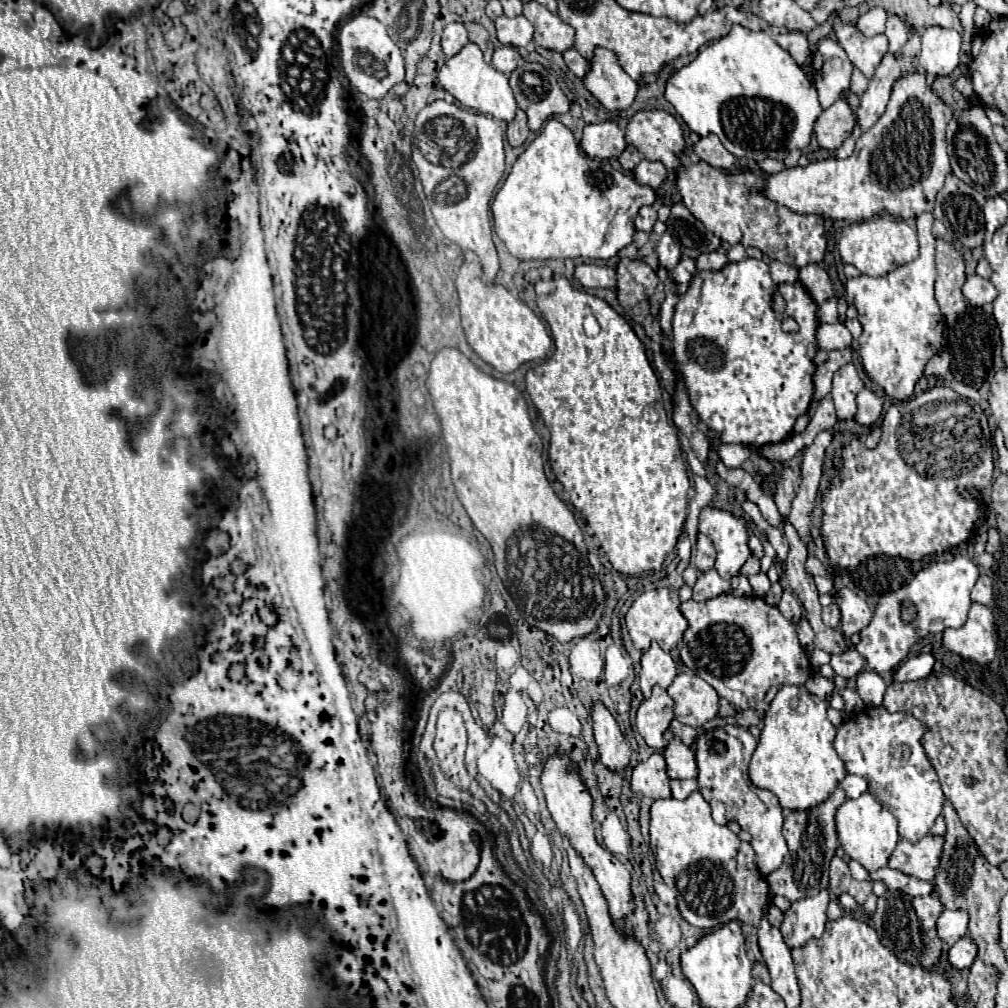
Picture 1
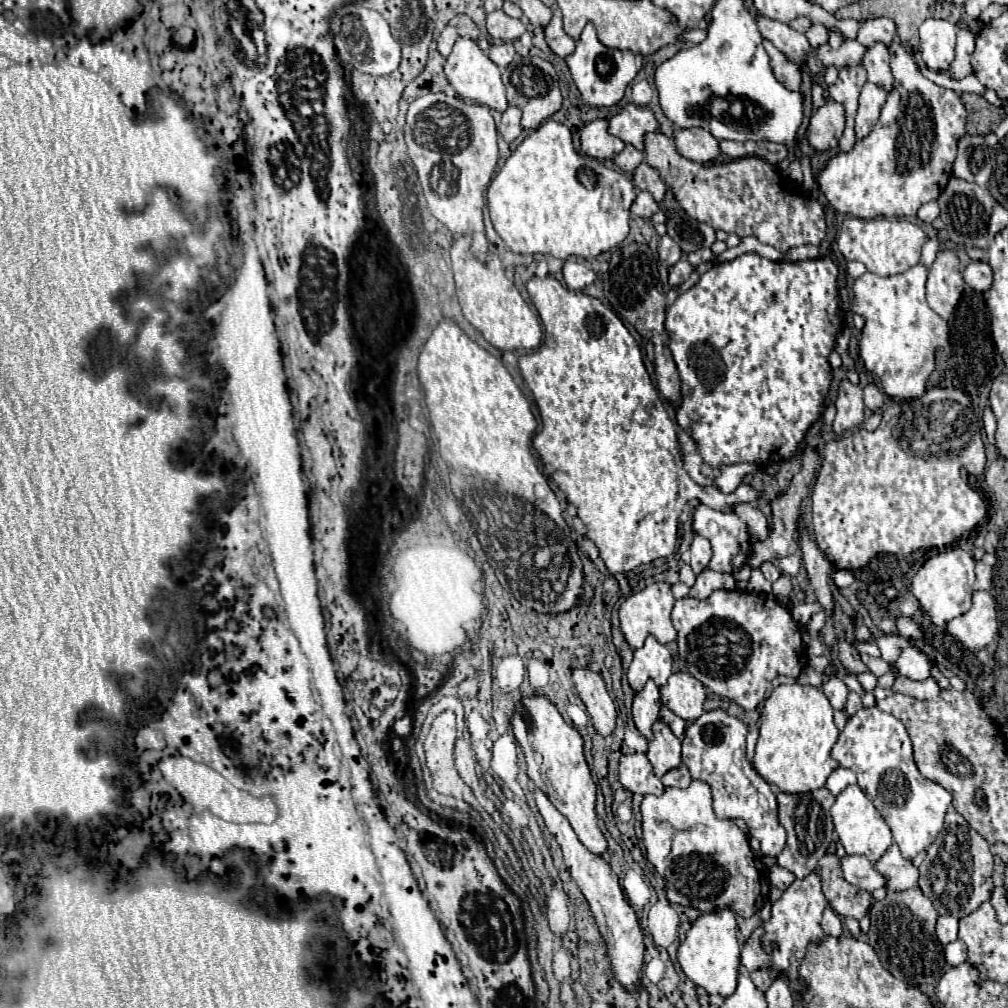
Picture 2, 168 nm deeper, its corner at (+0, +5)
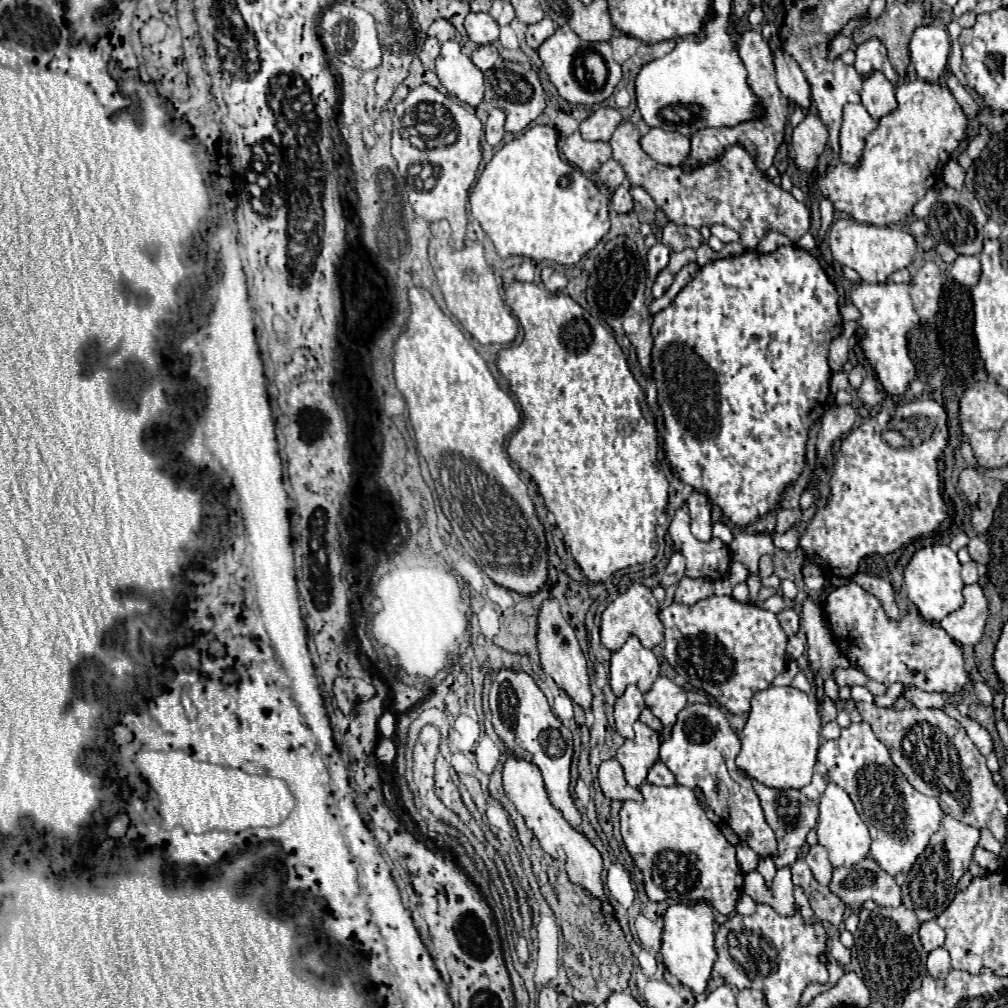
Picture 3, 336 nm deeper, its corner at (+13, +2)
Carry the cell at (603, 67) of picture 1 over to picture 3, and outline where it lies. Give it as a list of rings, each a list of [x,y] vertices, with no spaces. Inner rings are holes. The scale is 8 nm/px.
[[[568,25],[558,27],[556,33],[554,33],[552,37],[548,37],[548,39],[538,47],[538,55],[540,55],[540,59],[542,59],[544,67],[546,67],[546,73],[548,73],[550,81],[556,85],[560,97],[564,97],[568,103],[574,103],[574,105],[594,105],[594,103],[602,103],[602,101],[606,101],[606,99],[612,95],[614,87],[616,87],[618,81],[622,79],[622,69],[620,69],[620,65],[612,59],[612,47],[610,47],[610,43],[596,43],[596,45],[594,45],[594,51],[604,57],[606,67],[608,67],[608,79],[606,79],[606,83],[604,83],[602,89],[584,87],[584,85],[576,79],[576,75],[574,75],[574,61],[576,61],[578,53],[582,53],[584,49],[590,49],[590,47],[592,47],[592,45],[588,45],[586,41],[582,41]]]

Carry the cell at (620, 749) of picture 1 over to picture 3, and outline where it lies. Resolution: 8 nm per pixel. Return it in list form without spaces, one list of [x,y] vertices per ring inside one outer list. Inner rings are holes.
[[[556,599],[544,601],[540,615],[538,615],[538,649],[540,649],[540,663],[546,675],[550,675],[556,685],[570,695],[570,699],[580,705],[584,711],[592,707],[592,691],[590,691],[590,675],[586,667],[586,657],[580,649],[580,643],[560,613],[560,605]]]

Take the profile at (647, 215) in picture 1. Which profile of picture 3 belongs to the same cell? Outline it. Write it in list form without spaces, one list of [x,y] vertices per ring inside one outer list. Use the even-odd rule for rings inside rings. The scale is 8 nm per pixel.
[[[620,185],[614,195],[612,195],[612,209],[616,213],[630,213],[634,209],[634,201],[632,195],[628,191],[628,185]]]

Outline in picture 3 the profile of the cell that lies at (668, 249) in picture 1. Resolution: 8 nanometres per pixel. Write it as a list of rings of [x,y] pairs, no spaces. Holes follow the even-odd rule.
[[[656,243],[654,247],[650,247],[650,251],[648,251],[648,273],[650,273],[650,277],[656,277],[668,265],[668,255],[670,255],[670,249],[662,243]]]

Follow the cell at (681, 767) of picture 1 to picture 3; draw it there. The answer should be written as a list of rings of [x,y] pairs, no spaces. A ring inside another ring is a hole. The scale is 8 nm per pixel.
[[[636,721],[634,731],[636,731],[636,737],[632,741],[626,741],[618,749],[616,759],[624,767],[626,781],[634,787],[640,787],[646,781],[650,767],[658,761],[660,737],[656,731],[652,731],[640,721]]]

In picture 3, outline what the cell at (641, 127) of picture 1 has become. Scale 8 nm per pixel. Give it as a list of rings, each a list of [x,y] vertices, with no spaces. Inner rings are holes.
[[[602,107],[596,113],[592,113],[588,119],[584,119],[580,123],[580,131],[584,139],[590,141],[610,141],[612,133],[616,131],[616,127],[622,123],[622,115],[618,109],[610,109],[610,107]]]

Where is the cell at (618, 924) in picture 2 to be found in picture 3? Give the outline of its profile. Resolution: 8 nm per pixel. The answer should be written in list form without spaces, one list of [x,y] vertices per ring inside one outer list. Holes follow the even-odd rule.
[[[508,755],[508,761],[504,763],[504,791],[506,791],[508,799],[516,805],[516,809],[522,813],[526,825],[532,829],[532,833],[540,841],[542,849],[554,861],[564,865],[564,871],[566,871],[568,879],[574,885],[586,889],[592,897],[600,899],[604,915],[616,917],[616,911],[610,905],[610,901],[608,901],[608,897],[604,893],[604,885],[602,885],[602,855],[598,853],[598,849],[580,831],[572,829],[564,821],[564,817],[560,817],[560,811],[556,811],[550,805],[546,789],[544,789],[542,775],[540,775],[540,769],[536,769],[536,765],[528,763],[528,761],[522,761],[522,759],[516,759],[516,757]]]

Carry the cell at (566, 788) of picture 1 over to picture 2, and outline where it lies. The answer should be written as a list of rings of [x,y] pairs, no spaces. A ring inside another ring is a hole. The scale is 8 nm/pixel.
[[[525,696],[515,702],[515,712],[511,716],[513,734],[523,748],[527,762],[527,776],[541,788],[553,806],[571,822],[581,844],[593,854],[607,852],[607,842],[597,826],[595,814],[595,792],[597,786],[591,780],[589,766],[583,756],[581,734],[563,720],[557,706],[547,696]]]

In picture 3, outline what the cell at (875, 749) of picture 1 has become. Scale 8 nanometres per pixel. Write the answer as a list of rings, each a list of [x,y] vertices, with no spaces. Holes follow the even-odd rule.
[[[852,721],[842,729],[838,739],[824,741],[818,749],[818,761],[828,769],[830,779],[850,795],[856,811],[868,825],[872,837],[870,855],[876,863],[892,875],[908,873],[944,817],[938,801],[916,791],[908,779],[898,773],[888,747],[874,735],[866,721]]]

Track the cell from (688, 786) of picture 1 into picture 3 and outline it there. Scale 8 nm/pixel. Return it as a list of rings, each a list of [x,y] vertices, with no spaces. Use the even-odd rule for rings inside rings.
[[[656,761],[654,767],[648,771],[648,779],[646,779],[650,785],[674,785],[676,783],[676,777],[672,775],[672,771],[662,763],[662,761]]]

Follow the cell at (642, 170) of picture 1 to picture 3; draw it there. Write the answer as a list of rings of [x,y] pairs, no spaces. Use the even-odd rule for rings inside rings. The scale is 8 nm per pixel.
[[[630,187],[630,193],[634,197],[634,213],[638,215],[640,223],[652,223],[654,221],[654,213],[656,213],[654,199],[642,187]]]

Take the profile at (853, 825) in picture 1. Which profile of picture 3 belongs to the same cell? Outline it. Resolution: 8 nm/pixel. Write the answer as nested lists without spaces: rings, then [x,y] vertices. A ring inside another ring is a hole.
[[[830,783],[820,797],[820,817],[818,817],[816,831],[818,831],[818,843],[828,851],[830,863],[834,867],[854,865],[856,861],[862,861],[870,851],[868,827],[858,815],[848,793],[844,793],[844,789],[840,789],[836,783]]]

